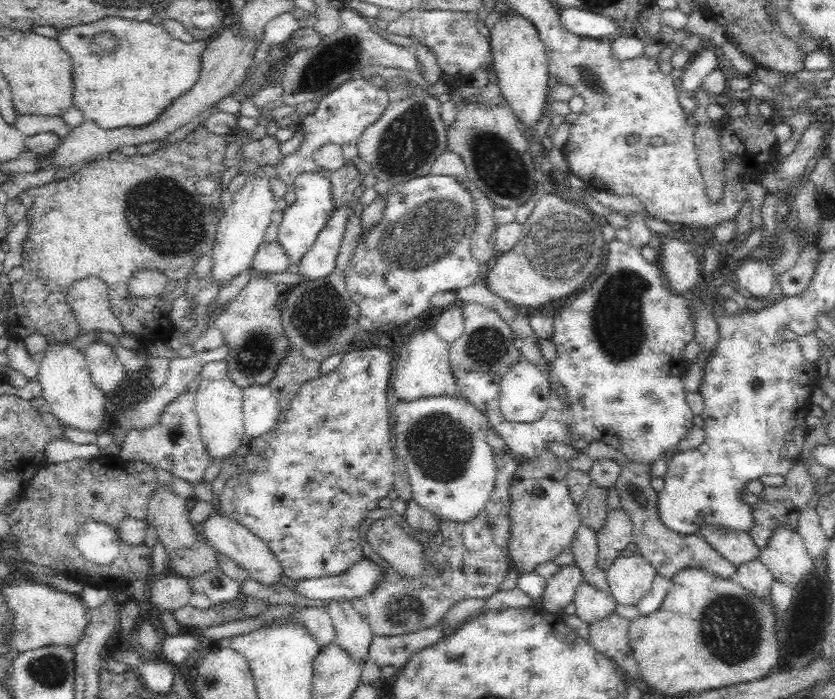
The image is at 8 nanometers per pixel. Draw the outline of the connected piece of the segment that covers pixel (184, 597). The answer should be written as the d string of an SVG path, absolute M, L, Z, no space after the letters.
M165 571L152 584L149 599L154 608L159 609L159 611L164 609L176 611L189 605L193 593L188 578Z

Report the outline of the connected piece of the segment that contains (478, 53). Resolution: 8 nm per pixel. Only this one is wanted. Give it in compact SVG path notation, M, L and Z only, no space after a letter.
M414 7L401 13L397 20L388 21L387 30L389 34L414 36L414 42L421 42L436 54L442 75L450 76L456 84L463 84L471 80L472 73L479 68L487 69L493 62L488 40L478 31L478 20L478 14L473 12Z

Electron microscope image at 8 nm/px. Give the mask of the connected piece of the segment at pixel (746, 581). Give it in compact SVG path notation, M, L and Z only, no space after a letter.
M760 558L738 565L736 573L735 582L740 583L744 589L756 593L760 598L771 598L773 575Z

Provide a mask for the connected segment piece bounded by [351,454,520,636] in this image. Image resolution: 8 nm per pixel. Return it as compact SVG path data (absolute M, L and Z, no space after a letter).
M495 455L495 463L497 468L494 488L488 498L482 511L477 512L476 516L472 516L468 522L456 522L448 518L436 517L436 534L430 534L423 530L407 527L410 533L415 536L420 543L424 542L428 548L428 564L432 566L428 576L424 574L424 578L416 578L416 580L407 580L396 574L389 564L386 563L370 546L362 546L364 548L364 559L376 563L383 569L383 576L377 582L377 586L372 591L360 598L351 600L354 609L364 618L373 634L378 636L394 636L400 634L410 634L424 628L430 628L440 622L450 607L461 602L465 598L487 598L500 591L500 585L504 582L506 575L509 573L512 564L510 561L510 540L511 538L511 484L515 479L516 471L520 465L520 461L513 455Z

